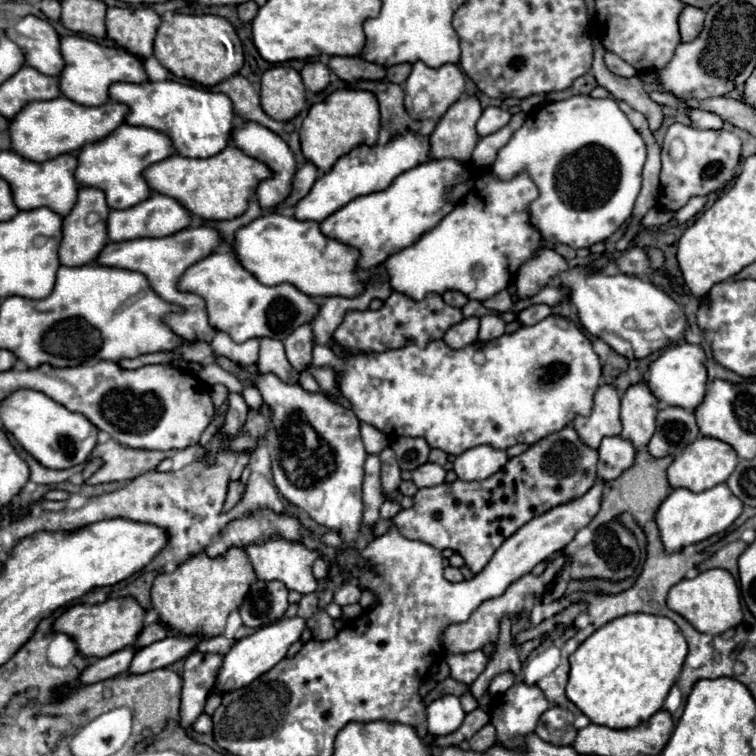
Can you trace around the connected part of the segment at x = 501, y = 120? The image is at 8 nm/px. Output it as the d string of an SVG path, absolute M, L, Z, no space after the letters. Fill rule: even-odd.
M486 108L476 124L476 132L480 138L490 136L490 134L498 132L500 128L504 128L510 122L510 118L512 118L512 114L502 108Z

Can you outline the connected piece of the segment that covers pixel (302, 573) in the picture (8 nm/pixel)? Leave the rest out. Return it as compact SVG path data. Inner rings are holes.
M272 538L264 546L248 546L246 556L254 568L254 574L258 580L280 580L286 584L288 590L296 590L298 594L306 596L318 590L316 578L312 574L312 564L318 558L316 552L310 552L302 544L296 542L286 542L282 538Z

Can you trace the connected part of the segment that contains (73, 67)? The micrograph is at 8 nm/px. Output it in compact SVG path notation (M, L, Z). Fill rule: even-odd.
M66 36L60 40L60 50L66 62L66 68L60 76L60 92L70 100L76 100L84 106L100 106L108 102L108 90L114 82L148 82L148 74L138 56L118 47L108 47L88 40L82 36Z

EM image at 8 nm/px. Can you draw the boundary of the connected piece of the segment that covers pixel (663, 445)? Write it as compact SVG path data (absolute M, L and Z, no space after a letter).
M662 408L656 420L656 434L648 442L648 452L654 458L678 456L696 438L700 438L700 430L694 412L684 408Z

